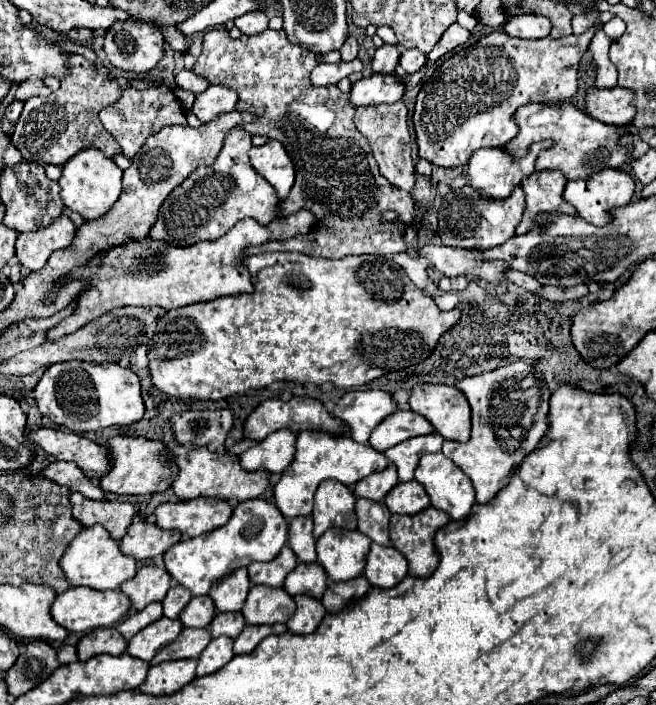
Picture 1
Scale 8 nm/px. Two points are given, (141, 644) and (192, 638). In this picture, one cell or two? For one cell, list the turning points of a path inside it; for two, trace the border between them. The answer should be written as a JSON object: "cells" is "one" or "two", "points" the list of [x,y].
{"cells":"two","points":[[149,662],[152,661],[152,659],[164,647],[171,645],[182,634],[182,631],[185,628]]}

